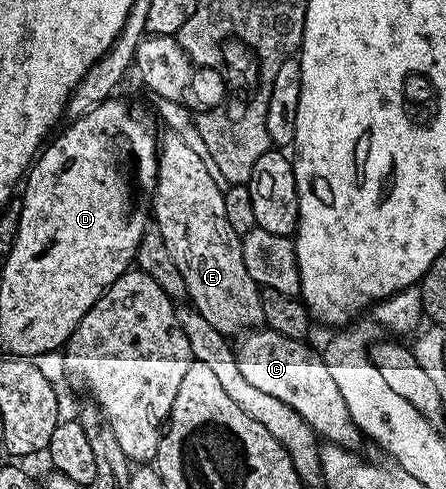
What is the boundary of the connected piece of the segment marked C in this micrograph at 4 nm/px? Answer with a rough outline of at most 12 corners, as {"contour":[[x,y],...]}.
{"contour":[[254,329],[237,343],[249,384],[296,409],[327,444],[363,436],[309,342]]}

